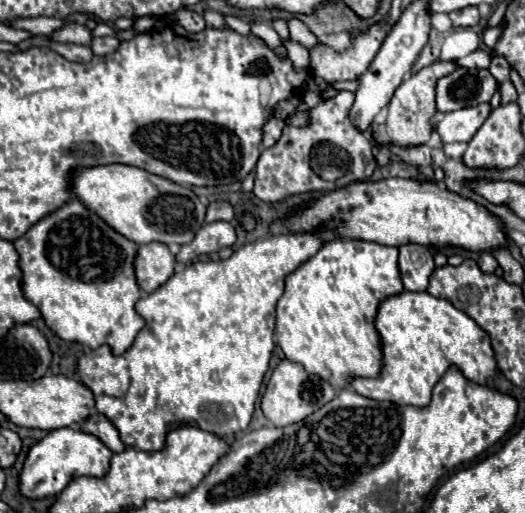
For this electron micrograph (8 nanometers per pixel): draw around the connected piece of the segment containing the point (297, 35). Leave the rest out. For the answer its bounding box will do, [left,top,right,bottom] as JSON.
[288,17,318,49]

